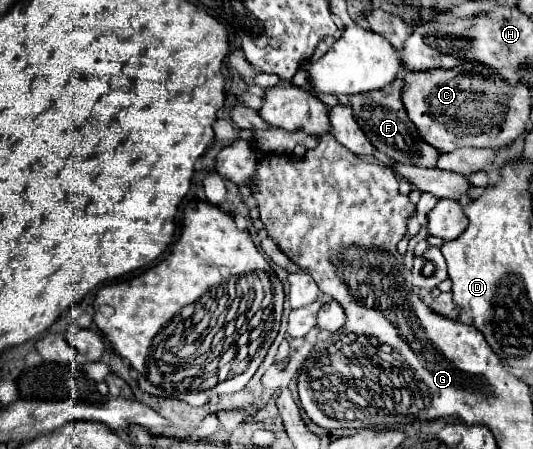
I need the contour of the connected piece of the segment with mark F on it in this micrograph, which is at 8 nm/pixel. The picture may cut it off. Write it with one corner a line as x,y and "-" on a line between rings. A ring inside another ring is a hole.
397,77
389,87
349,97
353,117
359,123
365,137
373,143
373,147
377,151
385,153
387,157
391,157
399,163
413,163
413,165
419,165
419,167
433,167
437,163
439,151
433,149
429,143
409,135
409,125
413,125
413,123
409,121
409,117
405,113
405,107
401,103
401,87
403,87
403,79

